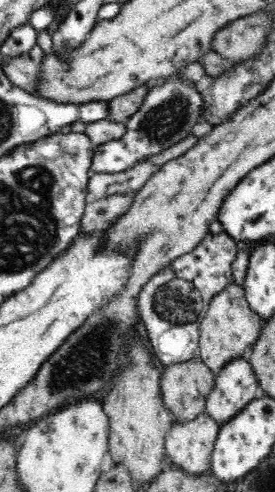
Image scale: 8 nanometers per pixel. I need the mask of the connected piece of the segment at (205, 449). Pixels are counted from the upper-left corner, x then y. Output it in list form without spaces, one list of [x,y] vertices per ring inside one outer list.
[[[205,410],[187,421],[174,419],[165,434],[165,454],[190,473],[211,470],[211,452],[218,429],[218,422]]]

